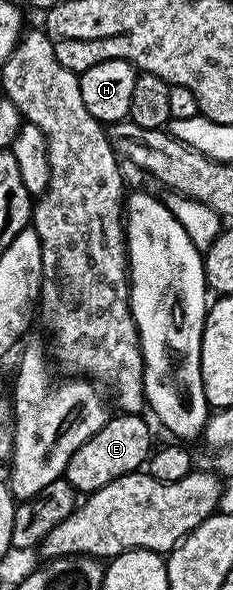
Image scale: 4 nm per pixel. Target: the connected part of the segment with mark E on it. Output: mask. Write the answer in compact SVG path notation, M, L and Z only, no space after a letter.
M117 413L108 419L67 461L67 469L63 478L68 481L78 493L98 491L103 485L115 481L119 477L131 474L132 471L141 471L146 466L151 454L149 447L149 427L141 420L137 413Z

